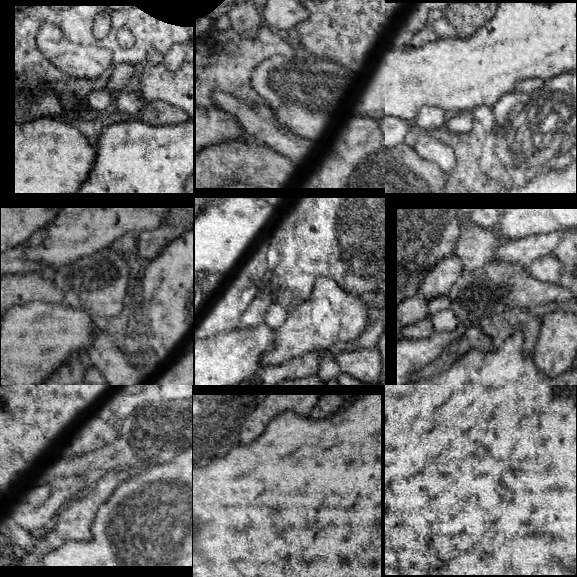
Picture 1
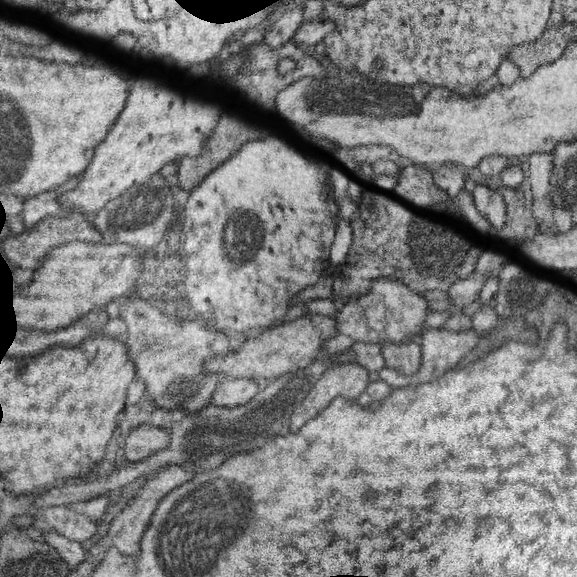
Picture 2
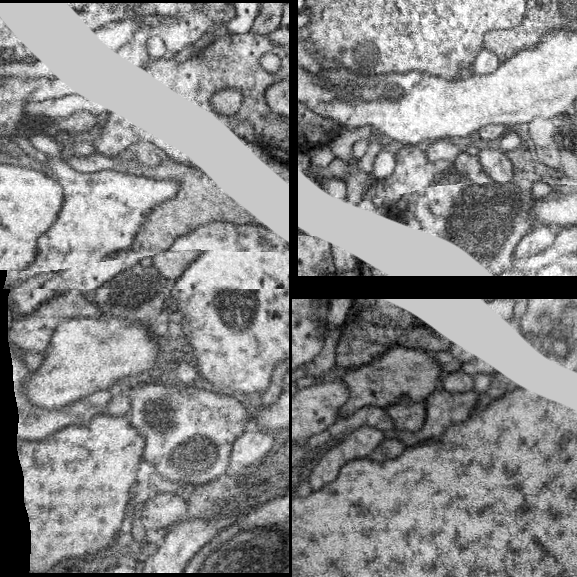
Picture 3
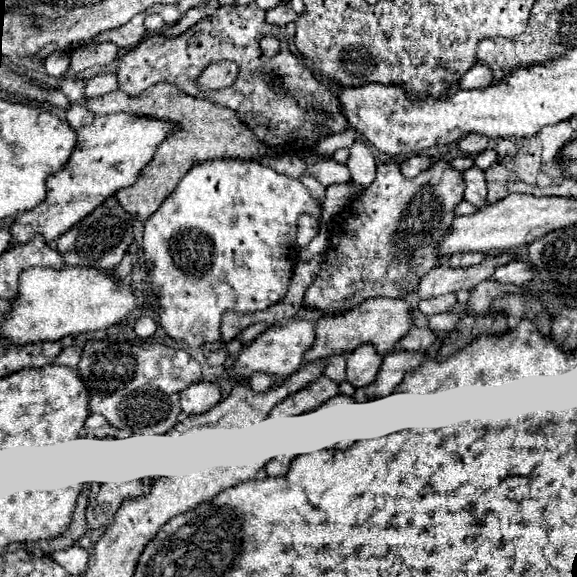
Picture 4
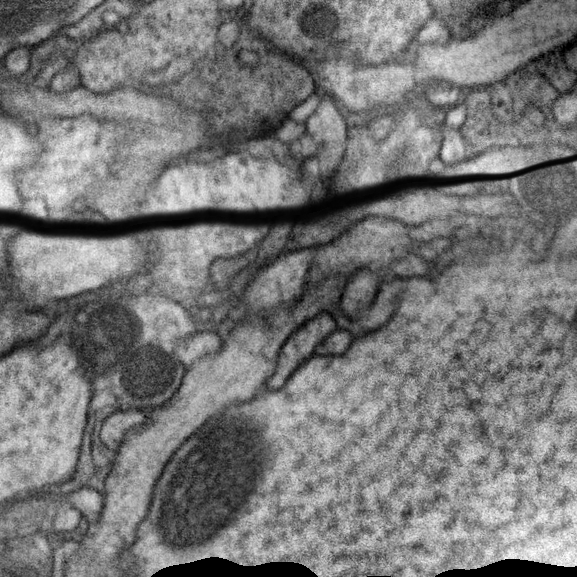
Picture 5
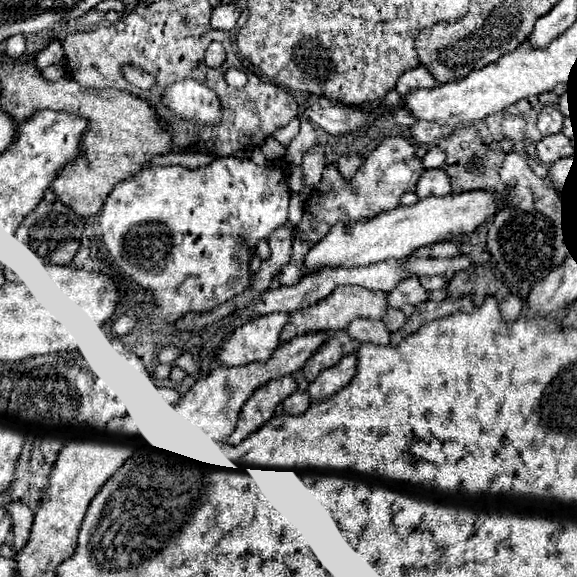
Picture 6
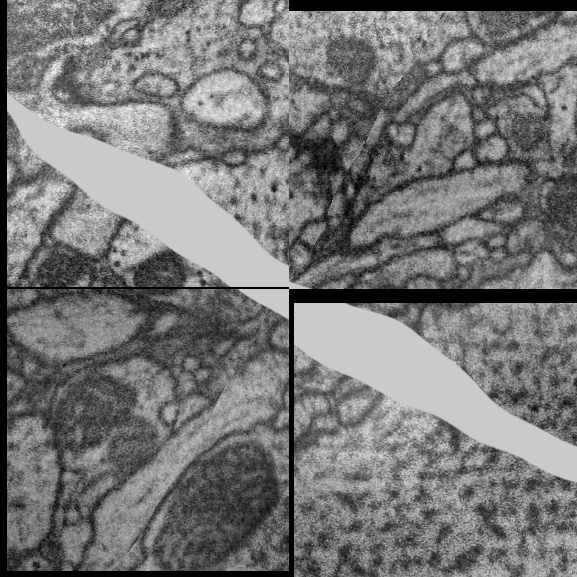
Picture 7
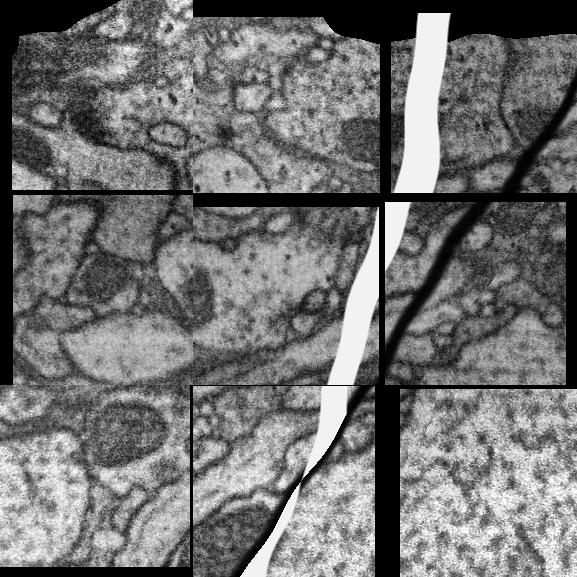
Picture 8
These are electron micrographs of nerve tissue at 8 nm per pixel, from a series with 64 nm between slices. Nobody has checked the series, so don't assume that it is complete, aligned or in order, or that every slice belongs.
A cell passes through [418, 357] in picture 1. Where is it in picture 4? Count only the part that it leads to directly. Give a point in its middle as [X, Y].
[396, 366]

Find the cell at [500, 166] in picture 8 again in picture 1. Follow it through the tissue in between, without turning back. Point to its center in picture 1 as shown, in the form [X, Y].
[444, 30]

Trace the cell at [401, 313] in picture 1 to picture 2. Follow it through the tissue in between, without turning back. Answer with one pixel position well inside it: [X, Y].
[464, 292]

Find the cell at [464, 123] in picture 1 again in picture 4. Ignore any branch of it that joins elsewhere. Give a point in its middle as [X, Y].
[484, 160]

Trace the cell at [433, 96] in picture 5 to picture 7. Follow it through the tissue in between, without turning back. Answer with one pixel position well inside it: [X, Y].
[481, 95]

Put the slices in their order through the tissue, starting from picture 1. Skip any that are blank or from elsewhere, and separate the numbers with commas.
1, 2, 3, 4, 5, 6, 7, 8

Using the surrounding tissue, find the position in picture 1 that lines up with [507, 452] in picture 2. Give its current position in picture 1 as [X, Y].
[460, 447]

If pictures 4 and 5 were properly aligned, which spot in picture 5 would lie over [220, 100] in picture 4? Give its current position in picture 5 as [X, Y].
[188, 92]

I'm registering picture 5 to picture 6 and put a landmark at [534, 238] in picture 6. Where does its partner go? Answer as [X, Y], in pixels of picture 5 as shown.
[553, 179]

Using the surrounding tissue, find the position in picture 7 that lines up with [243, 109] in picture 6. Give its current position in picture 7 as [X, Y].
[280, 99]

